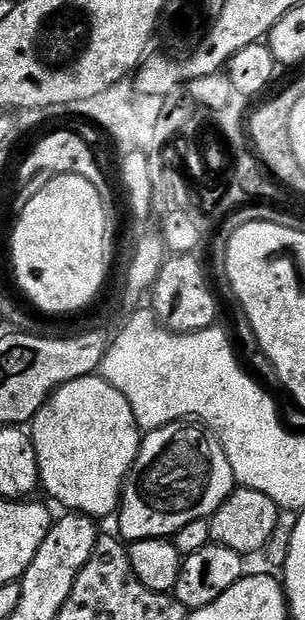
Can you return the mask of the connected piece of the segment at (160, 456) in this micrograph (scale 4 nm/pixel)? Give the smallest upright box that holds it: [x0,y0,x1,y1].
[117,424,237,542]

